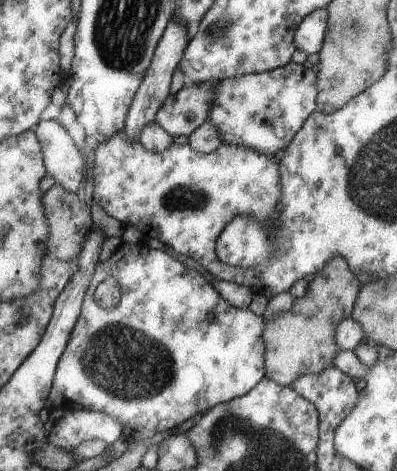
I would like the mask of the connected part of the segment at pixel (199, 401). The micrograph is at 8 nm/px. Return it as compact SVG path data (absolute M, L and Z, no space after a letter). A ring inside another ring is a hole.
M124 243L119 250L114 252L108 260L99 261L92 275L87 294L83 300L82 311L78 322L75 324L74 330L71 332L71 338L67 344L66 350L63 352L62 358L59 360L57 370L55 371L54 384L52 384L51 392L47 400L50 400L50 409L58 407L60 409L89 409L99 413L106 413L108 416L119 420L124 426L127 435L135 435L136 438L146 440L152 438L158 432L164 430L176 429L198 412L206 412L218 403L227 403L236 397L246 395L252 388L264 378L264 343L262 340L262 332L264 332L265 320L260 316L252 314L250 310L240 310L230 306L206 280L204 276L198 274L198 271L188 270L186 266L182 266L178 260L174 260L172 255L160 249L150 249L148 254L140 252L141 243L133 245ZM107 276L113 276L118 282L122 292L120 293L119 302L113 306L102 305L95 298L95 290Z

